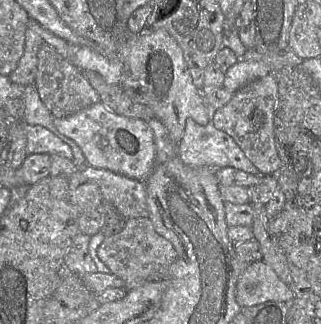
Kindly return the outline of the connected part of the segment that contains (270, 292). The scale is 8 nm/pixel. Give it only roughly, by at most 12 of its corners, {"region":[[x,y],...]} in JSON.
{"region":[[262,260],[237,282],[241,308],[291,303],[290,285]]}

